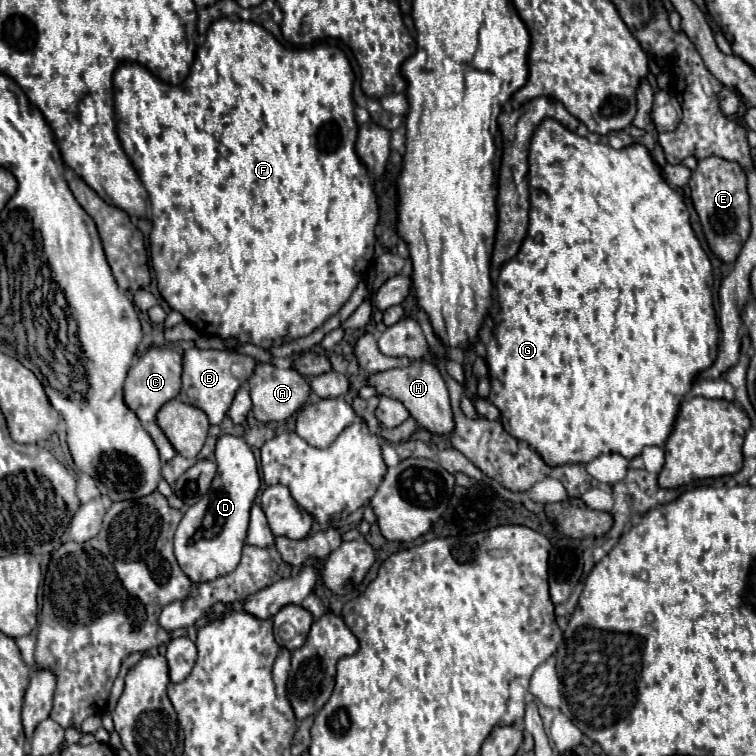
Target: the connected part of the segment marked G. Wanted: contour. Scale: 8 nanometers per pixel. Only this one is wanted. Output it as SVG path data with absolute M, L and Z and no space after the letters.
M546 118L540 122L532 136L528 156L528 180L530 180L530 224L528 234L520 246L520 252L502 266L496 284L498 314L494 318L494 336L486 346L486 366L490 378L488 400L500 410L500 422L504 430L528 442L548 466L560 464L586 464L600 454L620 454L628 460L638 456L644 446L664 446L680 408L680 402L692 390L692 382L704 370L708 370L718 354L719 327L716 324L712 287L712 264L700 246L700 240L692 232L690 214L684 198L666 182L662 170L656 166L648 150L640 144L614 150L602 142L588 142L564 128L558 120Z

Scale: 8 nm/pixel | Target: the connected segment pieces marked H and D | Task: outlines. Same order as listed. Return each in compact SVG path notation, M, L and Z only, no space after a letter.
M430 358L410 360L410 364L406 368L392 368L386 372L372 374L368 382L376 388L378 394L388 394L388 396L400 400L410 410L410 416L424 430L428 430L432 434L450 434L452 432L454 418L452 418L452 410L450 410L448 390L446 390L442 374L438 372L436 364Z
M230 434L220 436L218 442L216 442L214 456L216 456L216 468L218 468L220 484L212 484L210 492L206 492L194 506L190 506L186 510L186 514L182 516L182 520L178 524L178 530L174 534L174 554L178 558L178 564L180 564L182 572L196 584L214 580L216 576L224 576L224 574L232 572L238 566L240 552L242 552L242 546L244 546L244 540L246 540L250 506L252 506L252 502L254 502L254 498L258 494L258 488L260 488L258 466L256 466L252 450L244 442L244 438L230 436Z

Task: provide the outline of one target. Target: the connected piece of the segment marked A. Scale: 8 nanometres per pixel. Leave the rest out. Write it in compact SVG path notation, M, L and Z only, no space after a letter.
M258 364L258 382L250 382L252 412L258 422L280 422L288 420L298 412L310 398L308 380L294 368L276 368L274 364Z

